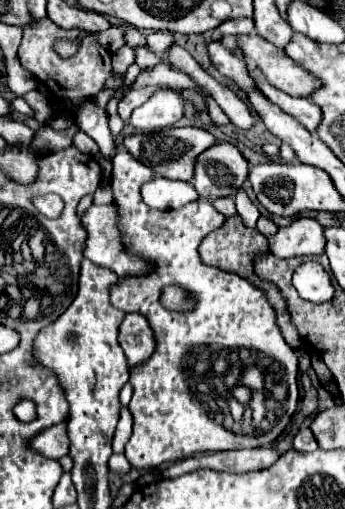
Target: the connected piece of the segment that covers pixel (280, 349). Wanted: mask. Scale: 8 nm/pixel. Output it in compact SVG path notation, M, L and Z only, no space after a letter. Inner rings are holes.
M118 150L116 152L116 156L112 158L112 164L114 164L114 170L112 170L112 192L114 192L114 204L116 204L116 208L118 208L118 226L122 226L122 230L120 230L120 234L122 234L122 238L124 238L124 246L128 246L128 250L132 250L132 256L144 256L144 260L150 260L152 262L152 270L148 272L148 274L142 274L142 276L120 276L118 278L118 282L116 282L116 286L110 290L110 302L116 306L116 308L120 308L120 310L124 310L124 312L138 312L138 314L142 314L142 316L146 316L146 320L150 322L150 328L152 328L152 332L154 332L154 340L156 340L156 348L154 348L154 352L152 352L152 356L146 360L146 362L142 362L142 364L138 364L138 366L134 366L132 370L128 370L130 372L130 384L132 384L132 388L134 388L134 394L132 394L132 400L130 400L130 412L132 412L132 416L134 416L134 432L132 432L132 438L128 440L128 444L126 444L126 458L128 458L128 462L132 464L132 468L136 468L138 472L144 472L144 470L158 470L158 466L160 464L166 464L166 462L176 462L176 460L182 460L182 458L188 458L188 456L192 456L192 454L198 454L198 452L220 452L220 450L238 450L238 448L258 448L258 446L270 446L270 444L274 444L274 440L280 436L280 432L286 428L286 424L288 424L288 418L294 414L294 410L296 410L296 402L298 402L298 384L296 384L296 372L298 372L298 360L296 360L296 354L294 354L294 350L284 342L284 338L282 338L282 334L280 334L280 330L278 330L278 326L276 326L276 314L274 314L274 310L272 310L272 306L268 304L268 300L266 300L266 296L264 296L264 292L262 290L258 290L258 288L254 288L248 280L244 280L244 278L240 278L240 276L236 276L236 274L226 274L224 270L220 270L220 268L212 268L212 266L206 266L204 262L202 262L202 258L200 258L200 254L198 254L198 248L200 248L200 244L202 244L202 240L212 232L212 230L216 230L216 228L220 228L220 224L224 222L224 214L220 214L210 202L206 202L206 200L196 200L196 202L190 202L190 204L186 204L184 208L180 208L180 210L168 210L168 212L158 212L158 210L152 210L152 208L148 208L146 204L144 204L144 200L142 200L142 194L140 194L140 190L142 190L142 186L146 184L146 182L150 182L152 178L154 178L154 172L148 168L148 166L144 166L142 162L138 162L136 158L132 158L126 150ZM170 284L176 284L176 286L180 286L180 288L184 288L184 292L188 292L188 296L192 296L192 300L196 302L196 306L192 308L192 310L188 310L188 312L176 312L176 310L166 310L164 306L162 306L162 302L160 302L160 296L162 296L162 290L166 288L166 286L170 286ZM220 344L224 344L224 348L256 348L258 352L264 352L266 356L272 356L272 360L280 360L280 364L284 364L284 384L288 384L288 400L286 400L286 410L284 410L284 414L282 416L270 416L268 420L264 420L264 426L260 428L258 426L258 430L256 428L244 428L244 426L238 426L238 422L236 420L232 420L230 424L226 422L228 418L226 418L226 414L220 410L220 406L218 404L214 404L214 400L204 400L204 396L208 396L208 394L202 394L200 390L198 390L198 384L196 384L196 380L192 380L192 376L194 376L194 370L190 368L190 364L188 364L188 356L190 356L190 352L194 350L194 348L198 348L198 346L210 346L210 348L220 348Z

